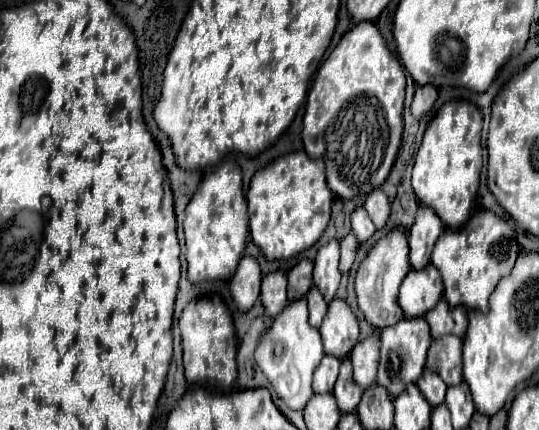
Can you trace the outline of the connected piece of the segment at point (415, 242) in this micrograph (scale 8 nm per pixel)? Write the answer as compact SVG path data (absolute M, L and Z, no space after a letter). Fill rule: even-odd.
M420 207L414 225L408 229L410 243L410 263L412 269L422 269L430 263L430 253L436 239L442 235L444 223L430 207Z

